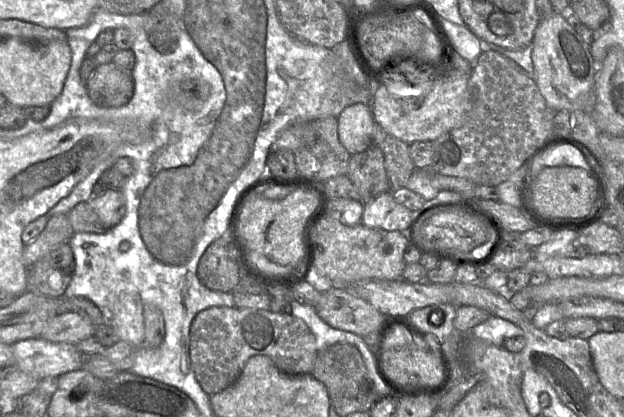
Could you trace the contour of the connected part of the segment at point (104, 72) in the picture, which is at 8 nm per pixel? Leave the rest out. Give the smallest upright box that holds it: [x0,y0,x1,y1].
[86,62,134,108]

